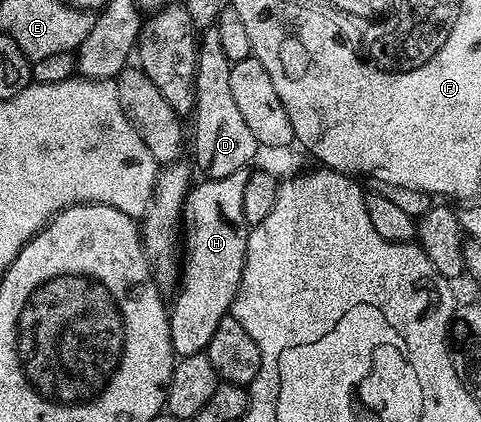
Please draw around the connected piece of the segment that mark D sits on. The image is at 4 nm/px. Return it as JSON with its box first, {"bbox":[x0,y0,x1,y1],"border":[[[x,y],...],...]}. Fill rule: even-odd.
{"bbox":[194,26,261,179],"border":[[[214,26],[202,33],[199,45],[194,49],[197,54],[197,70],[195,71],[195,164],[196,169],[204,168],[210,179],[229,178],[229,174],[247,168],[254,158],[255,151],[261,145],[253,138],[249,126],[245,126],[245,118],[241,118],[241,110],[237,110],[237,102],[233,102],[233,93],[229,87],[229,70],[232,62],[225,58],[225,50],[221,50],[221,37]]]}

